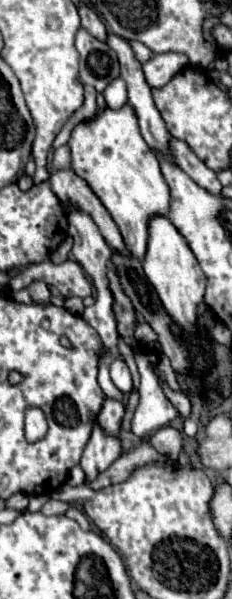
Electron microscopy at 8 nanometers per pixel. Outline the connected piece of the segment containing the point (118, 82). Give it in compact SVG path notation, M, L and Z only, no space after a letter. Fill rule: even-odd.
M114 78L104 90L104 98L106 98L106 106L108 108L124 106L128 102L126 100L126 82L122 78Z

